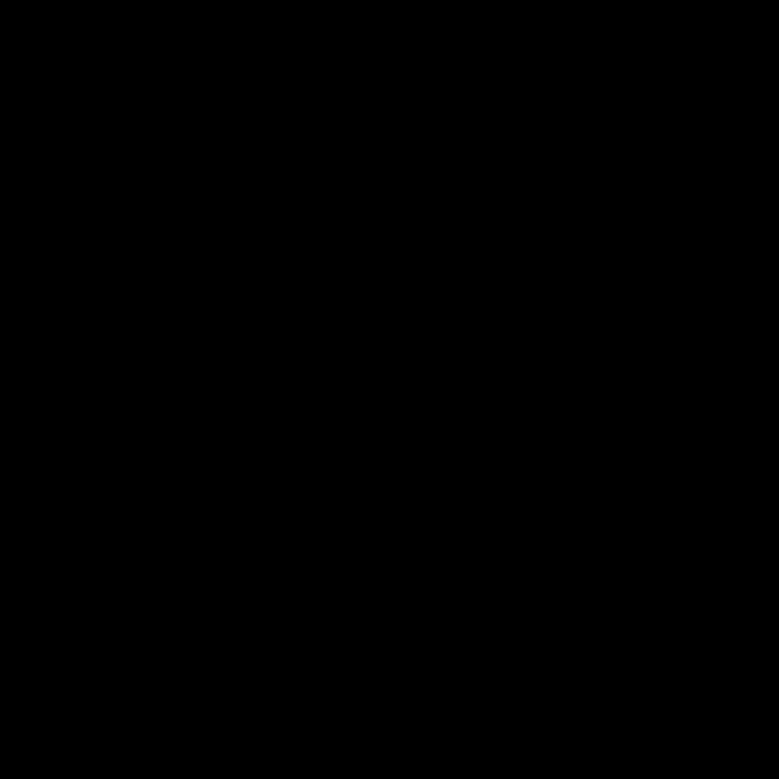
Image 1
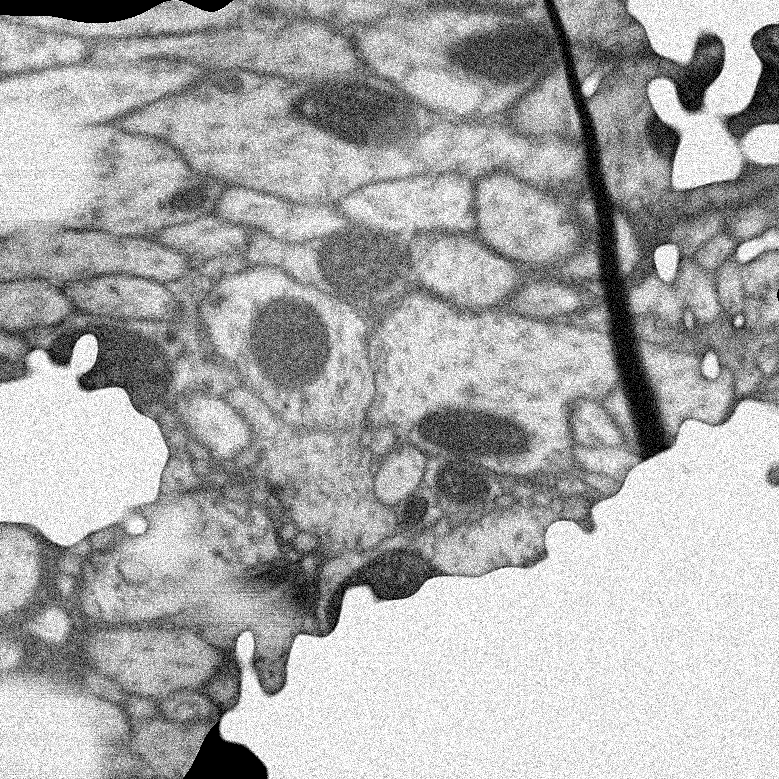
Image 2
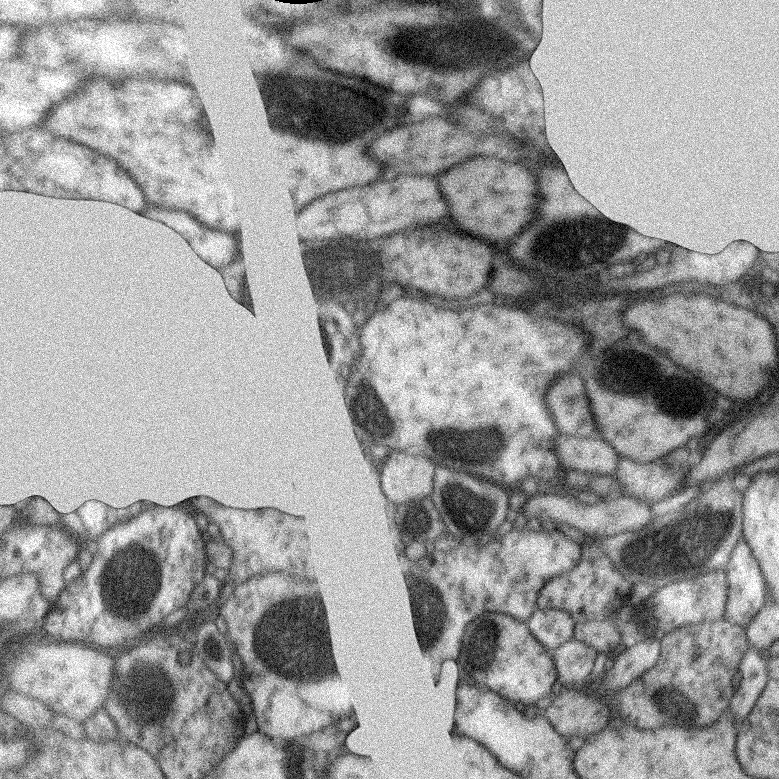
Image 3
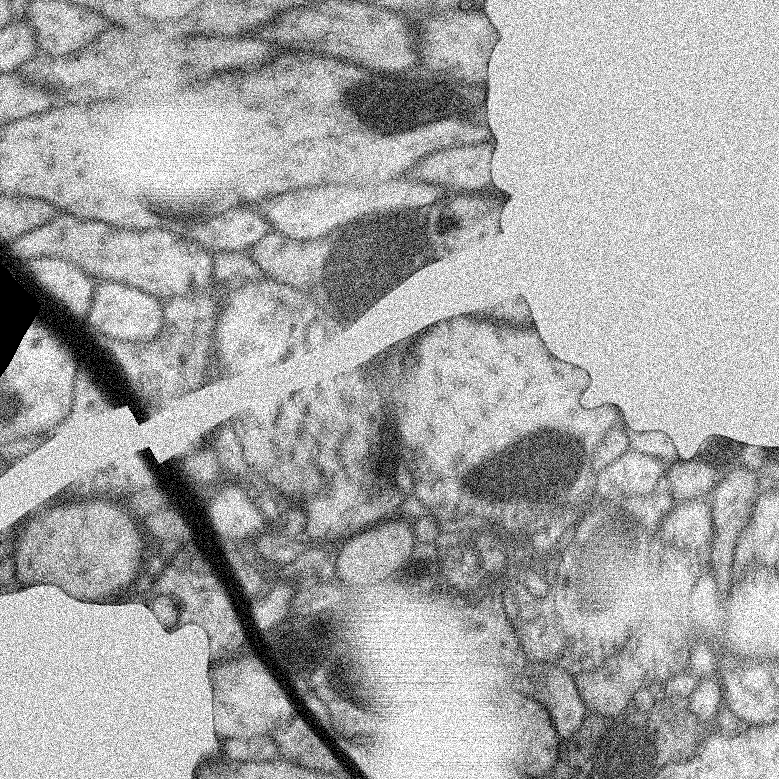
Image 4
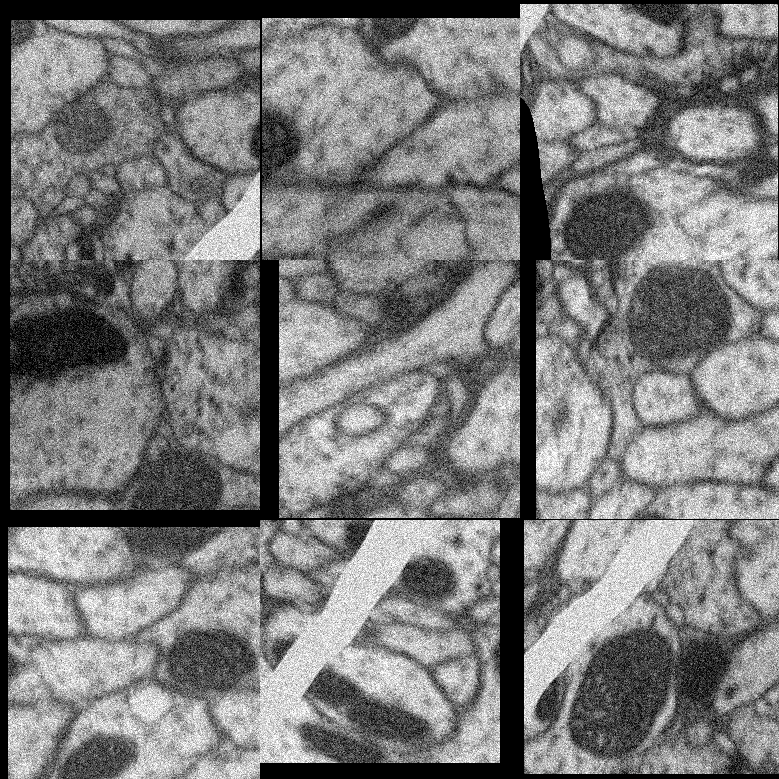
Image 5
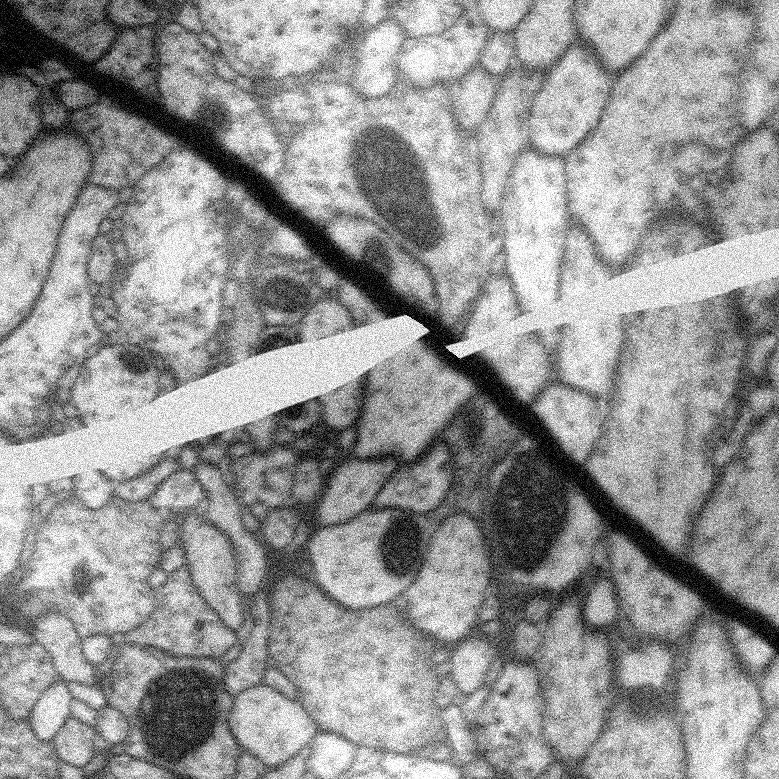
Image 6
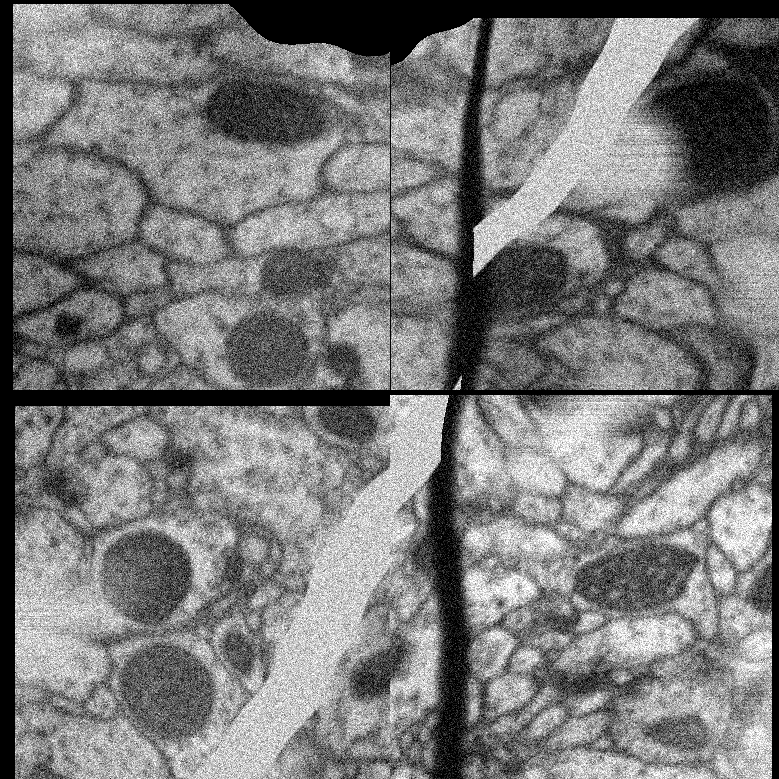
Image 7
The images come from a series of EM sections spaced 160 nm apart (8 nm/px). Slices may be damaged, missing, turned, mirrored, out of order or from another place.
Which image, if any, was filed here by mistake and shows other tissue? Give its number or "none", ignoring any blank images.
none

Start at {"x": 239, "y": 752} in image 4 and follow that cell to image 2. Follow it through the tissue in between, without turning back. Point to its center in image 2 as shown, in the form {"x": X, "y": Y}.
{"x": 187, "y": 707}

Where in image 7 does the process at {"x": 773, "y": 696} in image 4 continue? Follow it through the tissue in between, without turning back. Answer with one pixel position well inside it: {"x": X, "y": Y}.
{"x": 759, "y": 645}

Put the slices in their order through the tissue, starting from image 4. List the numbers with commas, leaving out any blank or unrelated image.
4, 5, 2, 3, 7, 6

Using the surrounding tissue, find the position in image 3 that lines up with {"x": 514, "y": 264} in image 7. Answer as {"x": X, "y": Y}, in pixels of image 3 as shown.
{"x": 576, "y": 231}

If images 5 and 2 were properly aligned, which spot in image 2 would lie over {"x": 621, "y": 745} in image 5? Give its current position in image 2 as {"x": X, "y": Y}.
{"x": 412, "y": 556}

